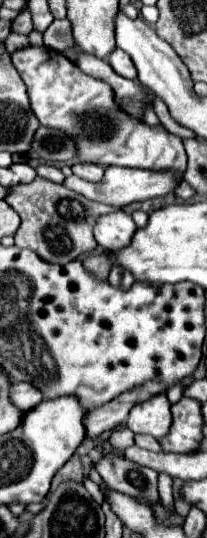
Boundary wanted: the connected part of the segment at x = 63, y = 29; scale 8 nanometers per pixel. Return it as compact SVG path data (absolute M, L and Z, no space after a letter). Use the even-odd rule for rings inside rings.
M54 20L44 32L44 46L58 50L58 52L66 52L66 50L74 48L76 44L72 38L70 20Z

